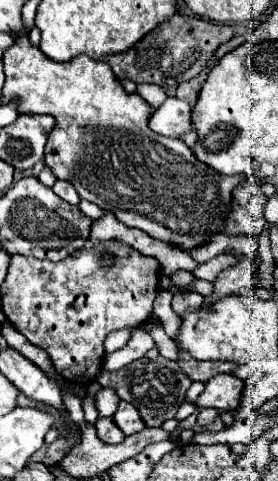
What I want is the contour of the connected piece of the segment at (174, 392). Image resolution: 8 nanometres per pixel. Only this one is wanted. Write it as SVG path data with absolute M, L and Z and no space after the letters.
M158 356L156 360L150 360L150 358L134 360L124 370L116 370L116 372L102 368L100 374L96 376L96 380L100 382L100 386L110 386L112 390L116 390L116 394L122 400L134 404L138 408L140 416L144 418L146 426L156 426L156 428L164 420L174 418L180 404L184 402L186 390L192 384L192 380L182 372L182 368L178 366L176 360L168 360L168 358L162 358L162 356Z

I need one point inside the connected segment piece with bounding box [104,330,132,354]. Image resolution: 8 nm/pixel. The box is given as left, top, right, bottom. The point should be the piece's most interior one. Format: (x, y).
(116, 339)

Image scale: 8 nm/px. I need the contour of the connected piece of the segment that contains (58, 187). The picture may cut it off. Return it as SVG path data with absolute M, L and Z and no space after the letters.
M56 180L56 184L52 186L52 190L54 190L62 200L66 200L66 202L70 202L70 204L78 204L78 200L80 200L80 196L78 196L76 190L74 190L74 186L72 186L70 182L66 182L66 180Z

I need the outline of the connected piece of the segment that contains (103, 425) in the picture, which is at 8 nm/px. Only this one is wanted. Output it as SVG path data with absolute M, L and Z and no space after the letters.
M100 418L96 422L96 432L100 436L100 440L104 440L106 444L120 444L120 440L124 440L124 432L114 424L114 420L108 418Z

